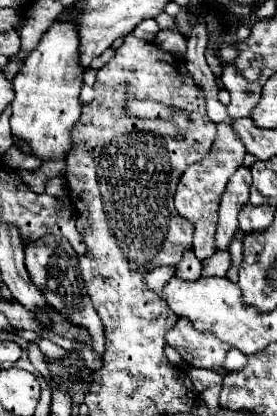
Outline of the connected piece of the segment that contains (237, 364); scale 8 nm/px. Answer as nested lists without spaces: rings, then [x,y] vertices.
[[[231,349],[225,357],[225,375],[241,371],[247,365],[247,357],[239,349]]]

